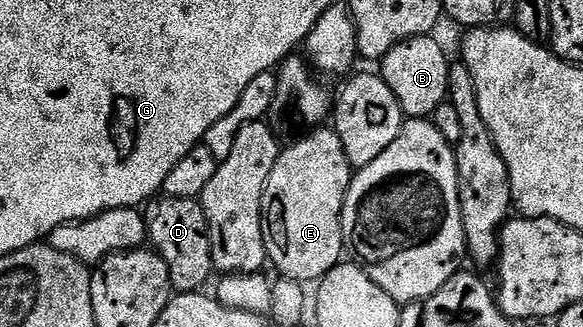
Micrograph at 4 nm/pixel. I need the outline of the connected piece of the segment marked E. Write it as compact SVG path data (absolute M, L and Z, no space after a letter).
M320 126L306 134L300 135L298 139L280 151L277 162L273 166L273 174L269 174L269 182L265 186L265 194L263 195L263 201L261 202L261 218L263 219L263 241L265 242L265 250L267 251L267 259L275 268L279 271L280 277L288 280L297 280L300 282L318 282L327 275L329 270L333 270L345 256L345 249L343 247L343 203L347 197L347 191L351 185L351 178L353 175L353 169L349 158L345 154L343 147L341 146L341 140L337 138L337 134L330 127Z

